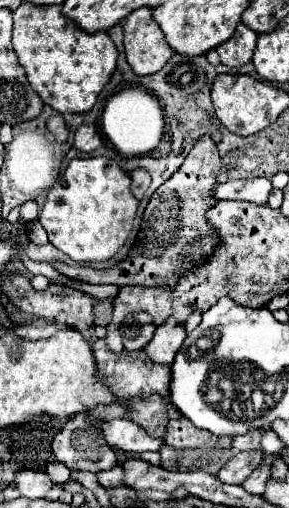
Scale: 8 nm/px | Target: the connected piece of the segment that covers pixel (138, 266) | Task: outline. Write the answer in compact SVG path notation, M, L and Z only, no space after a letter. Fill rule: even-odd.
M201 137L183 165L151 195L151 201L145 207L141 231L133 243L129 255L111 269L93 269L87 265L65 265L57 263L55 269L83 283L111 283L117 287L123 285L143 285L143 287L173 287L177 277L191 267L197 267L211 255L211 247L217 245L215 229L207 223L205 211L215 203L211 193L215 189L215 177L219 173L221 157L211 137Z

